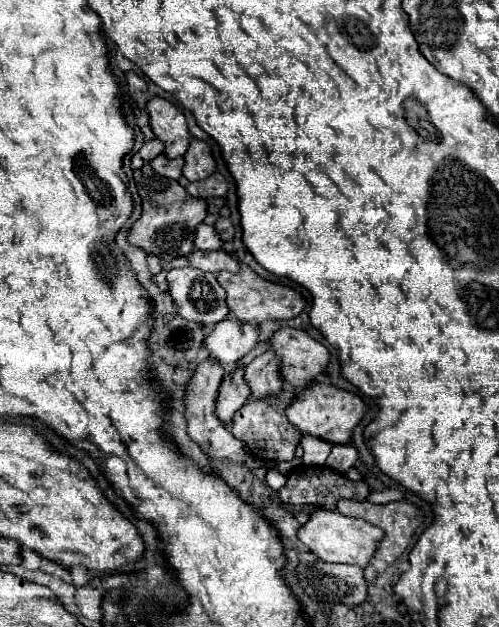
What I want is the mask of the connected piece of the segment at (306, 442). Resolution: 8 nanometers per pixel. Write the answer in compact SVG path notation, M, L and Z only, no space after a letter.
M303 434L299 444L305 450L303 464L309 464L309 466L323 466L327 456L329 456L329 452L331 452L331 448L333 448L331 442L315 438L315 436L309 436L309 434Z

